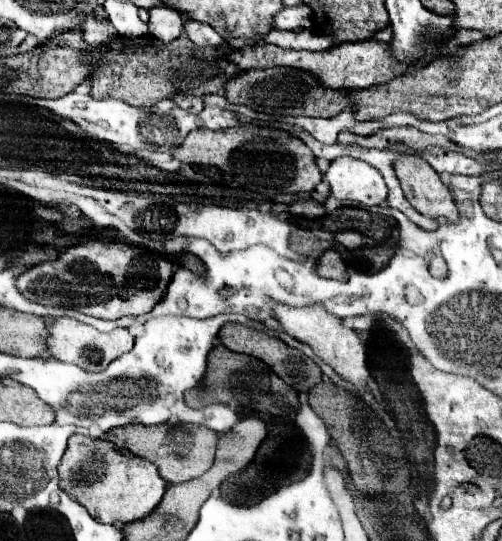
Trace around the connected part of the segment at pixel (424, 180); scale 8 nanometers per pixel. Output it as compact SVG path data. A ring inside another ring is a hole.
M402 154L396 162L396 176L402 184L404 196L420 214L458 222L458 208L450 188L422 158Z

